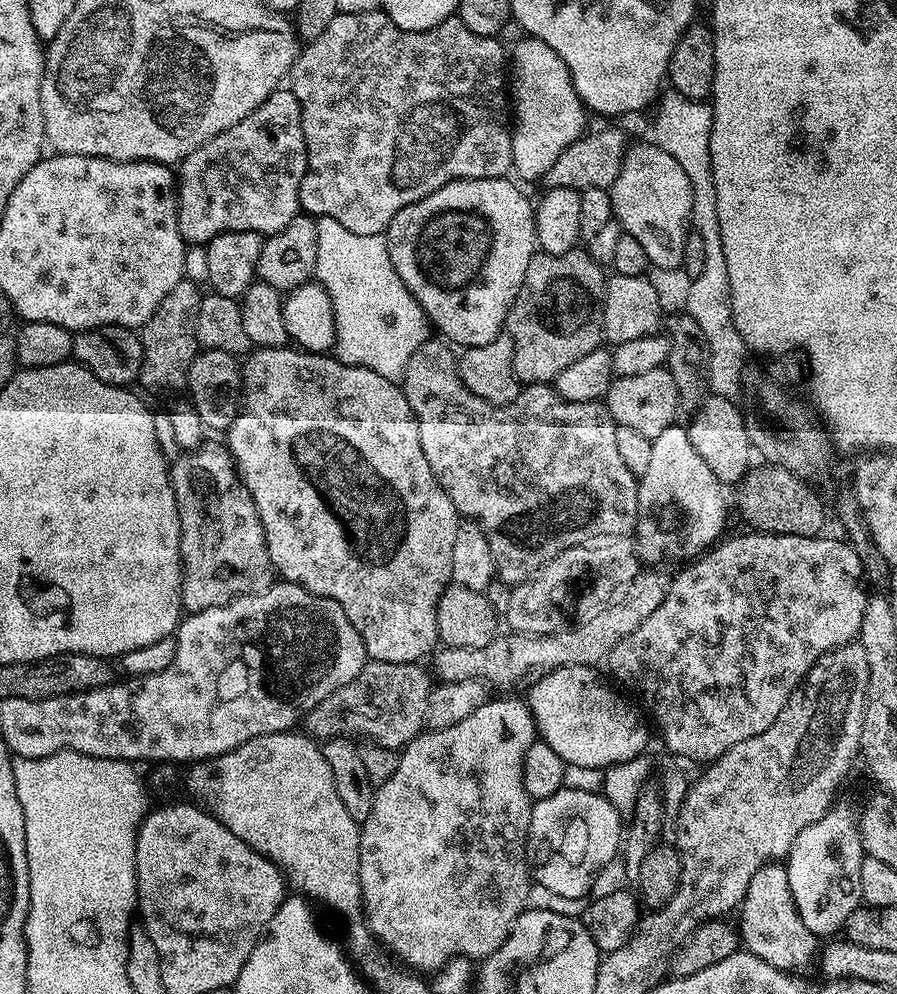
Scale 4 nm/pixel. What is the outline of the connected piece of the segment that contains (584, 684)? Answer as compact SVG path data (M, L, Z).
M566 666L554 670L528 689L526 703L536 720L539 739L550 746L550 750L554 750L565 764L607 769L643 757L648 748L648 728L639 710L630 701L623 700L611 683L604 684L603 678L596 672L599 671L593 666Z

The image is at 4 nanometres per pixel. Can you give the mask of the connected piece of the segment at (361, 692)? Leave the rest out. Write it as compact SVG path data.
M369 659L353 680L334 690L334 694L330 694L316 709L308 713L306 724L320 738L364 736L360 738L387 748L402 750L415 736L425 731L429 723L428 707L433 687L433 673L423 663Z

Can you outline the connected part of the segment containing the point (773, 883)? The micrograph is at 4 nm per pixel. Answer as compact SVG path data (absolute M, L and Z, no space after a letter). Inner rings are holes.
M769 862L754 874L750 886L746 886L744 901L738 909L738 931L743 947L754 953L762 962L770 962L779 972L800 974L818 960L818 938L802 922L790 890L787 867L780 862Z

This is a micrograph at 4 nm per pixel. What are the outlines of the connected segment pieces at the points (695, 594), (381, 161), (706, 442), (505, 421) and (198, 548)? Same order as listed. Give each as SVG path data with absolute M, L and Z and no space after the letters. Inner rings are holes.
M745 531L745 536L732 536L721 539L719 543L708 549L699 558L685 563L677 576L671 577L666 598L658 605L658 610L638 626L638 630L626 634L618 646L609 654L606 668L616 675L617 685L625 684L633 688L644 700L652 700L652 712L656 715L656 724L664 735L664 744L676 756L685 756L688 760L704 760L711 762L718 759L730 746L738 746L738 742L746 742L746 738L754 738L762 734L762 730L770 730L774 726L774 718L782 714L786 702L792 697L792 691L799 688L804 675L816 665L816 660L843 644L853 643L860 635L863 615L866 614L866 602L869 593L862 583L863 568L859 564L858 555L844 538L831 540L828 534L819 536L795 536L794 534L766 534L765 532Z
M377 10L375 12L342 12L337 11L334 18L330 18L330 26L326 26L326 30L322 30L322 34L311 37L310 42L299 49L296 53L296 61L292 63L292 69L287 74L287 83L290 90L294 94L294 98L298 98L300 103L300 113L302 114L302 134L306 142L306 162L308 169L300 183L300 207L307 215L313 218L329 216L337 222L342 222L342 226L346 226L346 230L354 230L354 234L366 234L367 236L381 235L387 229L389 222L394 218L394 214L398 214L398 210L402 210L406 206L410 206L414 202L418 202L422 198L426 198L430 194L434 194L434 190L438 190L442 186L446 186L452 180L499 180L507 177L512 172L512 133L510 131L510 120L504 117L504 104L506 108L506 48L501 44L495 36L483 36L482 34L474 34L474 30L466 30L466 26L461 22L459 15L446 18L446 22L442 22L438 26L434 26L430 30L422 30L421 32L407 32L397 26L392 19L383 12Z
M709 394L700 407L691 413L689 420L692 421L687 421L686 424L688 437L694 450L698 450L702 462L706 462L706 466L720 477L725 485L739 484L753 463L752 458L754 459L754 451L750 438L747 437L741 405L736 400L727 400L725 396Z
M430 338L414 354L410 354L410 362L404 371L402 387L406 402L410 402L410 410L416 415L418 422L418 438L422 438L422 454L426 454L426 462L430 462L430 470L434 470L434 478L446 490L450 502L454 502L461 517L480 525L486 534L486 542L490 542L490 554L494 554L496 567L495 579L507 586L515 586L523 580L530 580L535 576L543 564L548 564L558 554L571 548L591 545L593 542L603 541L605 538L628 536L636 527L636 519L640 513L638 506L638 478L630 470L626 470L626 462L622 462L622 454L618 454L618 445L614 443L614 430L617 424L603 403L570 402L562 399L556 393L555 387L548 384L529 384L521 387L520 392L509 404L491 404L475 396L462 382L458 367L458 356L443 339Z
M205 442L193 452L185 452L171 461L172 489L180 519L180 563L182 583L180 602L185 613L220 608L240 596L259 594L274 580L270 554L266 550L266 538L254 498L244 489L244 483L236 473L236 464L223 443Z

